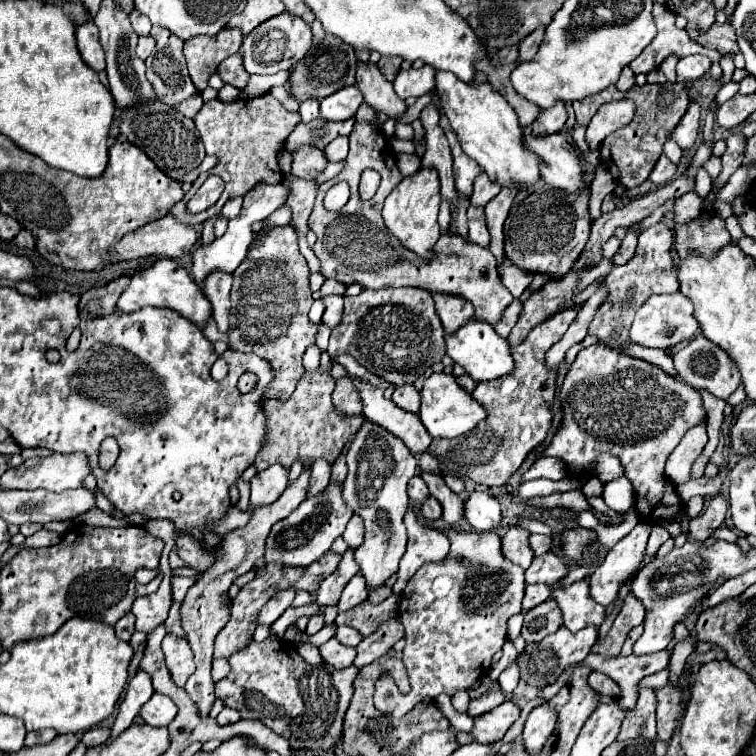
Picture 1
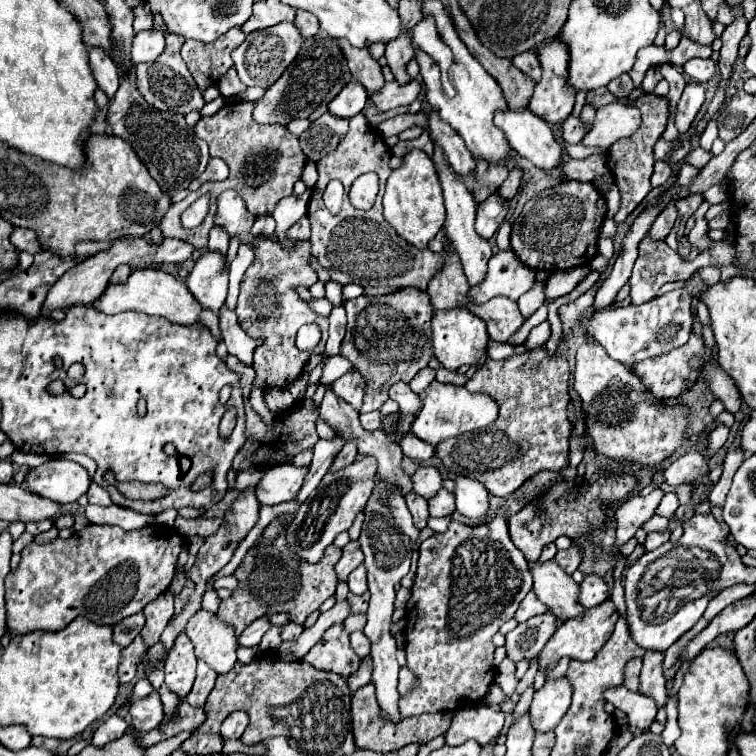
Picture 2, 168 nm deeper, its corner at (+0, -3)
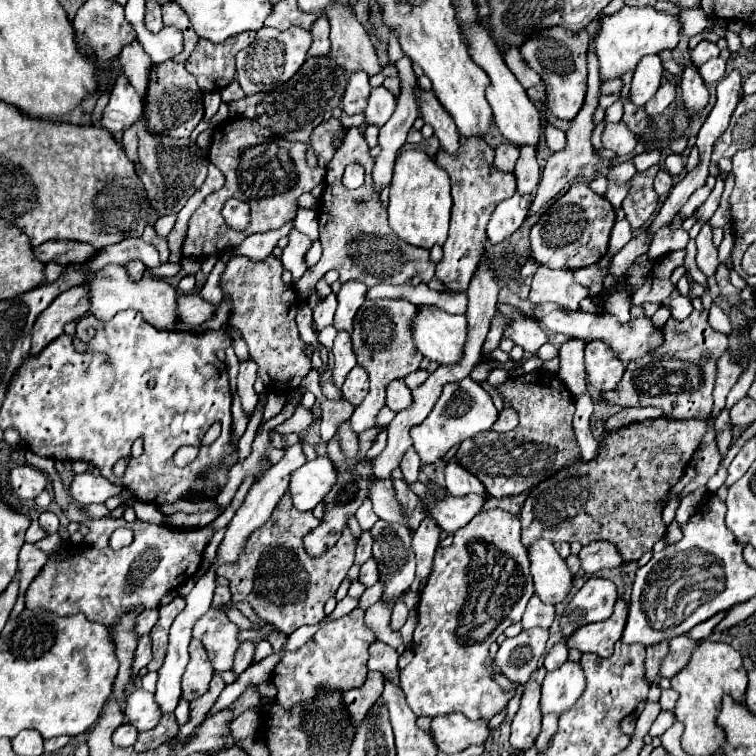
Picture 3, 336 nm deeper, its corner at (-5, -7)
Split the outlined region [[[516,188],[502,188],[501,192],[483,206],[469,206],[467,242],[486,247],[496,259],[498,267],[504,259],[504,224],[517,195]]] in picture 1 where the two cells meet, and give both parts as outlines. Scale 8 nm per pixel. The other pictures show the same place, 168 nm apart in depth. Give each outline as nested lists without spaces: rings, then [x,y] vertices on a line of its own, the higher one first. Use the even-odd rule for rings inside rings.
[[[502,188],[501,192],[484,208],[486,225],[490,234],[489,251],[496,259],[498,267],[504,259],[504,224],[517,195],[516,188]]]
[[[469,206],[466,211],[468,218],[467,242],[488,248],[490,234],[486,225],[486,215],[483,206]]]

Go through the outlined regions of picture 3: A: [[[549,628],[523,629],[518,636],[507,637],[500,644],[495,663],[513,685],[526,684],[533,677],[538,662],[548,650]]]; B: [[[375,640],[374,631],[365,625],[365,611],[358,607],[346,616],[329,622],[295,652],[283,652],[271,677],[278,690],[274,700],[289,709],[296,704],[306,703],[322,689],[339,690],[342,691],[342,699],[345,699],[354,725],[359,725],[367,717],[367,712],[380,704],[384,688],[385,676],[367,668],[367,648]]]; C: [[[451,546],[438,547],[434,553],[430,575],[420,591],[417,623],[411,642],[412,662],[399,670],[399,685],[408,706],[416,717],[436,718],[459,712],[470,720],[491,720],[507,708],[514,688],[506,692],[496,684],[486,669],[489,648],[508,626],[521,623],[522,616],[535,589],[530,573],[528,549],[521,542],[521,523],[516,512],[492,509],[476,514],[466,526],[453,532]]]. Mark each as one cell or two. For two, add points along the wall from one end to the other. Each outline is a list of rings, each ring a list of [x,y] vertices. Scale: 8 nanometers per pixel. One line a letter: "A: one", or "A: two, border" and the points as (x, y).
A: one
B: two, border (369, 671), (366, 674), (365, 680), (360, 685), (342, 691)
C: one

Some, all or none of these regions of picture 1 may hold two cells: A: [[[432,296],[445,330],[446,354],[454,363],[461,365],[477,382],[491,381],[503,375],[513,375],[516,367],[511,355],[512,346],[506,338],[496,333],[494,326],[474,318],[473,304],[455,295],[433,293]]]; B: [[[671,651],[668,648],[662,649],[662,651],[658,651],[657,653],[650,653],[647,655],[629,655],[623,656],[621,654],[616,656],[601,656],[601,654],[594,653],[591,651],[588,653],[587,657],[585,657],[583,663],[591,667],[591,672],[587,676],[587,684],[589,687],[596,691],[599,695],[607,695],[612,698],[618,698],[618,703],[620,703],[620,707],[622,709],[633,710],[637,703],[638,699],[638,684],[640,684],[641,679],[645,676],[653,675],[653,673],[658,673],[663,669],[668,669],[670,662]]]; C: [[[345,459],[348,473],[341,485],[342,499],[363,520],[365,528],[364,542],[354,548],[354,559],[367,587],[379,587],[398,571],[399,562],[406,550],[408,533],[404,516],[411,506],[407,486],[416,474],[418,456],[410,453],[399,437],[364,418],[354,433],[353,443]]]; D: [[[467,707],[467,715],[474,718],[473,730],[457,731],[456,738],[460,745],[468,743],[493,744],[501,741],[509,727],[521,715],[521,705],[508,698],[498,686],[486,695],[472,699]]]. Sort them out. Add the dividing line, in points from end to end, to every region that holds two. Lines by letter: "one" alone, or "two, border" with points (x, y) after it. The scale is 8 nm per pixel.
A: two, border (474, 318), (461, 325), (454, 332), (445, 334)
B: two, border (591, 670), (606, 674), (618, 686), (620, 691), (619, 697)
C: one
D: two, border (507, 697), (501, 704), (474, 718)

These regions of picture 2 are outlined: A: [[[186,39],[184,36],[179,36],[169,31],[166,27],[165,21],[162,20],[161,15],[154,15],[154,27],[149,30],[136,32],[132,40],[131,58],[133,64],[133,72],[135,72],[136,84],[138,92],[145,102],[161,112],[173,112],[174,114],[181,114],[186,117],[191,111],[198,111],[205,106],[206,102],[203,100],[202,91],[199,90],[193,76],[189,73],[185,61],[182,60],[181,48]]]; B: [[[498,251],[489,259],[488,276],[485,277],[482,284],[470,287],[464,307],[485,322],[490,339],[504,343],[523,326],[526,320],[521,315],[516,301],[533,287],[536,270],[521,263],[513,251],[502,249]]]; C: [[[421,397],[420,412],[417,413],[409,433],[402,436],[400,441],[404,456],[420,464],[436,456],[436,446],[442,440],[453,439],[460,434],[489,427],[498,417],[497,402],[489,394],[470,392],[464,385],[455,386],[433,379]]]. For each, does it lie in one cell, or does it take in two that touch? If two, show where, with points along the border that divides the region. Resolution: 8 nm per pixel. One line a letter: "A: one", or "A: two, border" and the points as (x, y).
A: two, border (154, 27), (164, 34), (164, 50), (152, 61), (133, 65)
B: two, border (515, 301), (504, 295), (496, 295), (481, 304), (474, 304), (468, 308)
C: two, border (410, 432), (422, 441), (431, 443), (435, 447)

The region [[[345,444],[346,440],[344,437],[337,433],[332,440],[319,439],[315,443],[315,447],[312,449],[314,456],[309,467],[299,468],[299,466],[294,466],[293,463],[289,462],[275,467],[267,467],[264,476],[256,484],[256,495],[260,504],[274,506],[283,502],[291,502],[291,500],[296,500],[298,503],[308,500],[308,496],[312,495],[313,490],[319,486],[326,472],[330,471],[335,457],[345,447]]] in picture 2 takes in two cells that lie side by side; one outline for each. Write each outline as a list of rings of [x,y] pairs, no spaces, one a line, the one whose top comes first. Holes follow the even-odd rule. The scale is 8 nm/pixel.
[[[338,433],[334,435],[332,440],[321,440],[315,443],[313,447],[314,456],[309,465],[309,471],[305,481],[298,492],[296,502],[302,503],[308,500],[308,496],[312,495],[313,490],[319,486],[323,476],[330,471],[335,457],[343,447],[345,447],[346,440]]]
[[[289,462],[267,467],[264,476],[256,484],[256,495],[260,504],[274,506],[295,501],[308,471],[308,466],[299,468]]]

